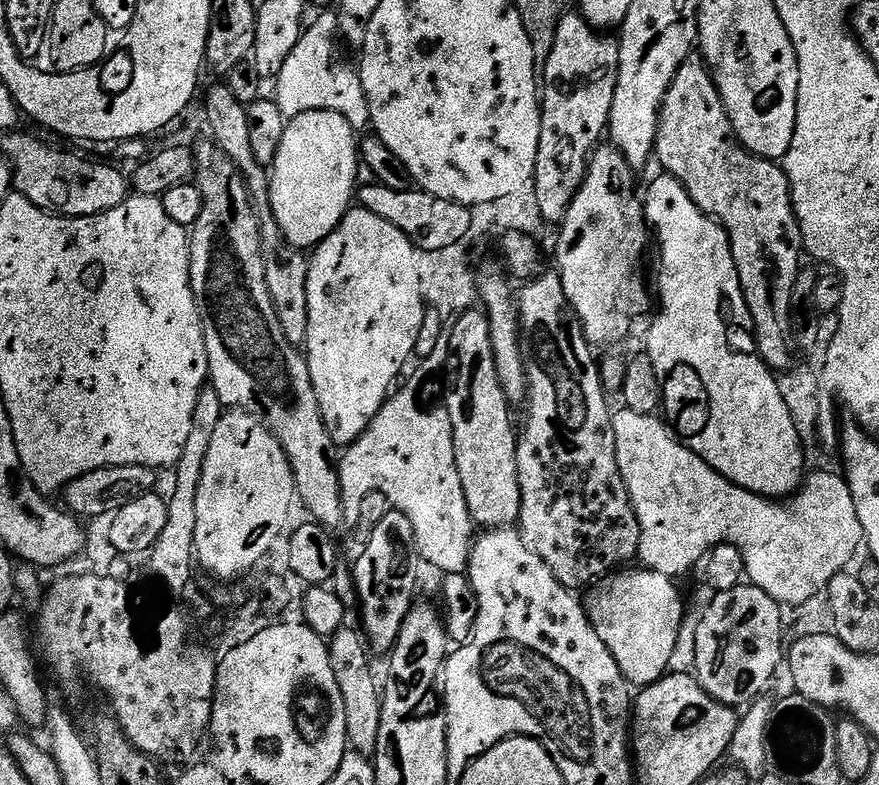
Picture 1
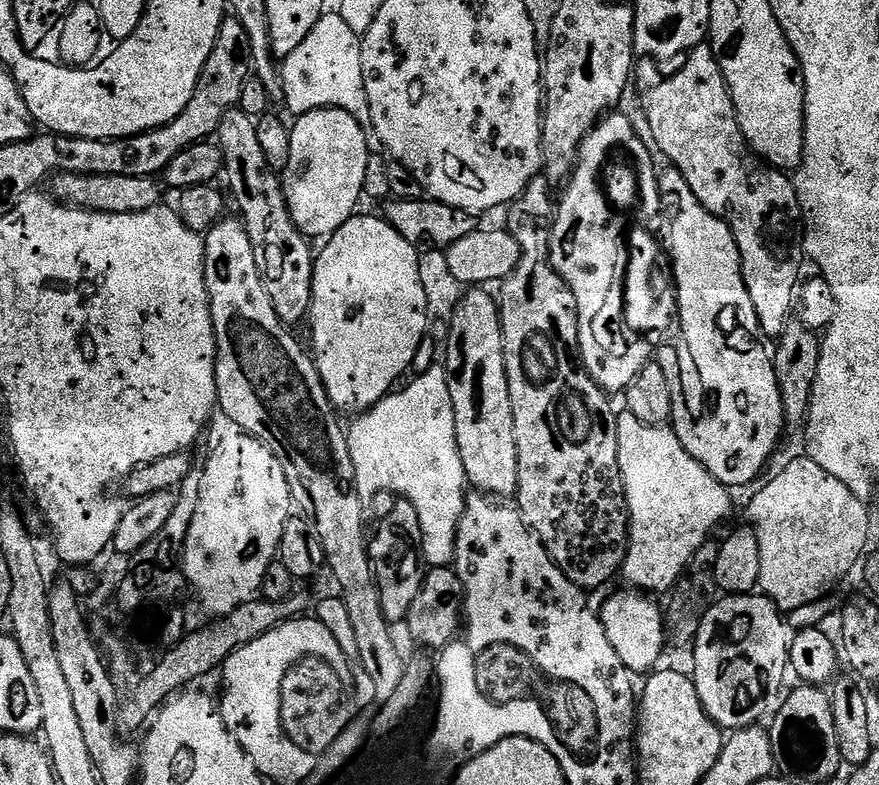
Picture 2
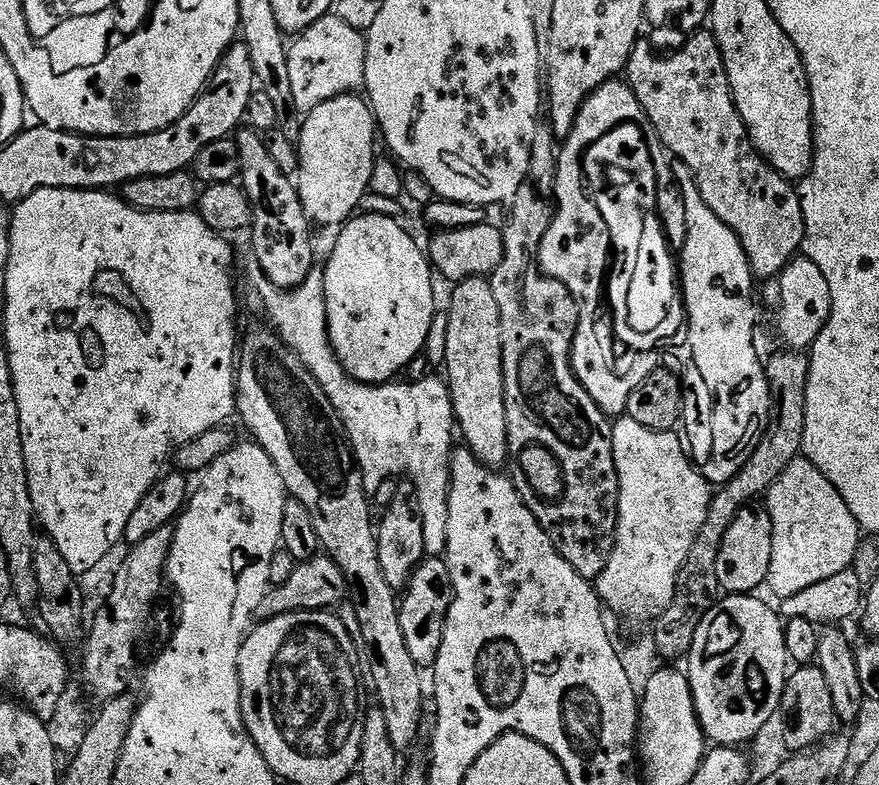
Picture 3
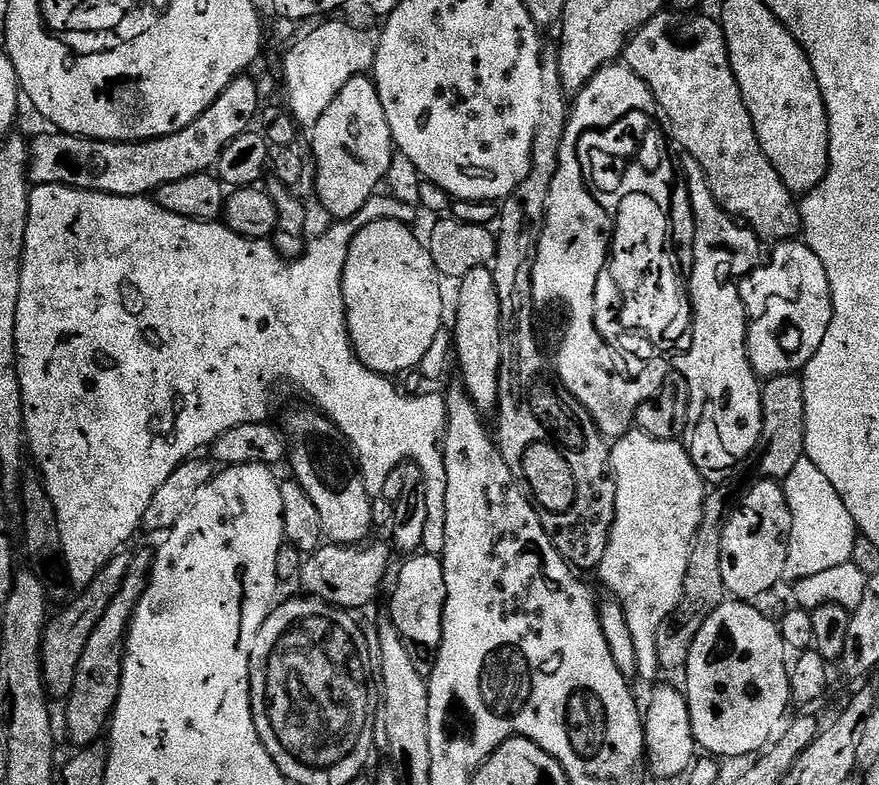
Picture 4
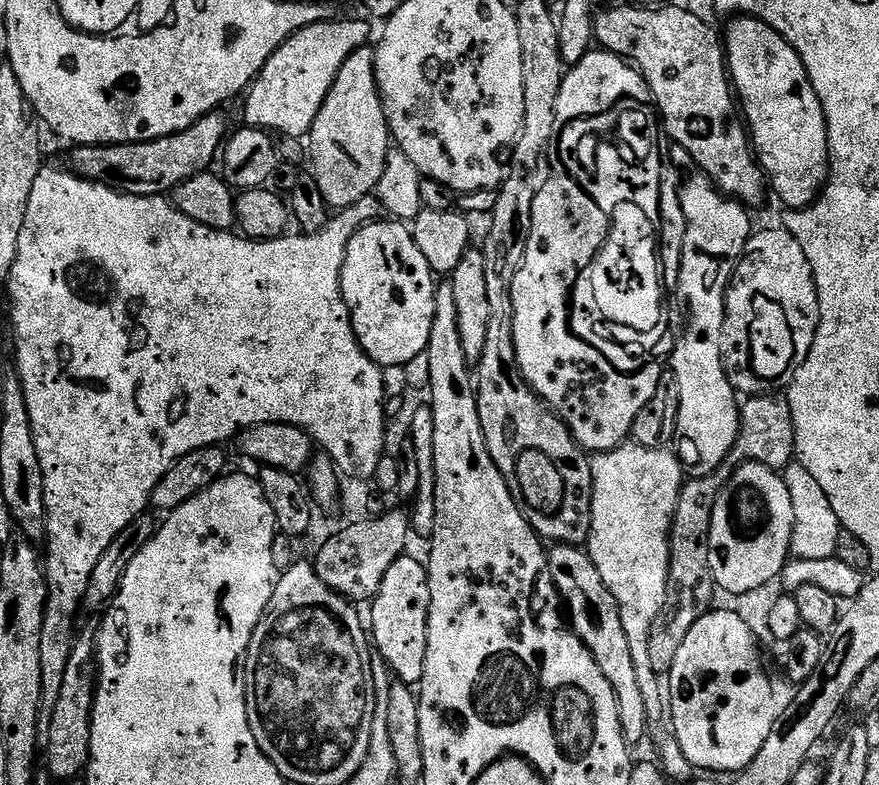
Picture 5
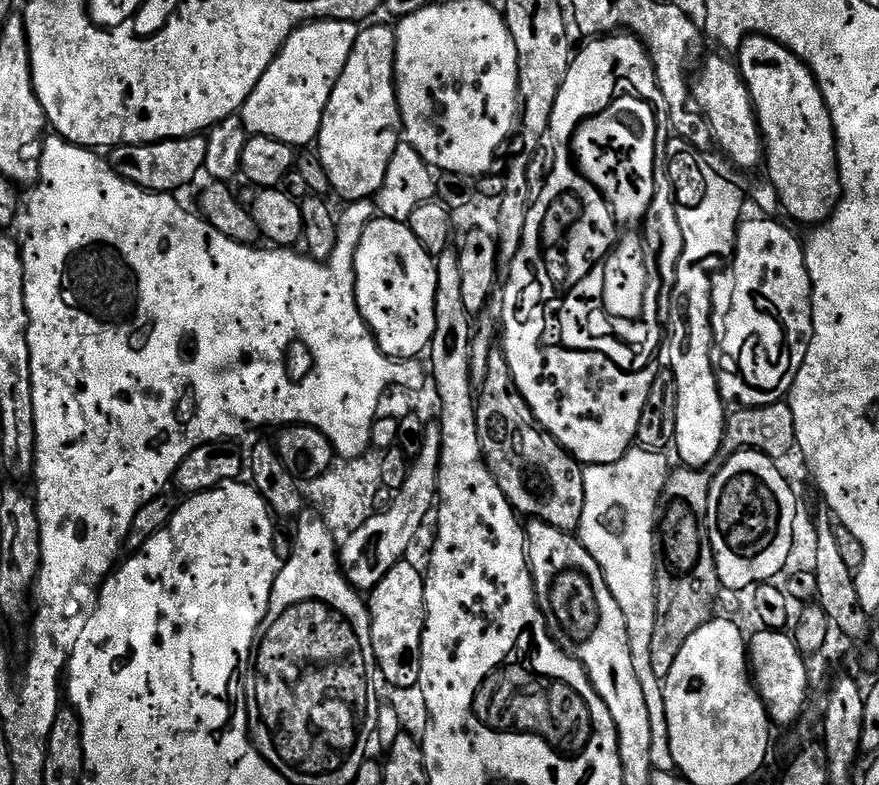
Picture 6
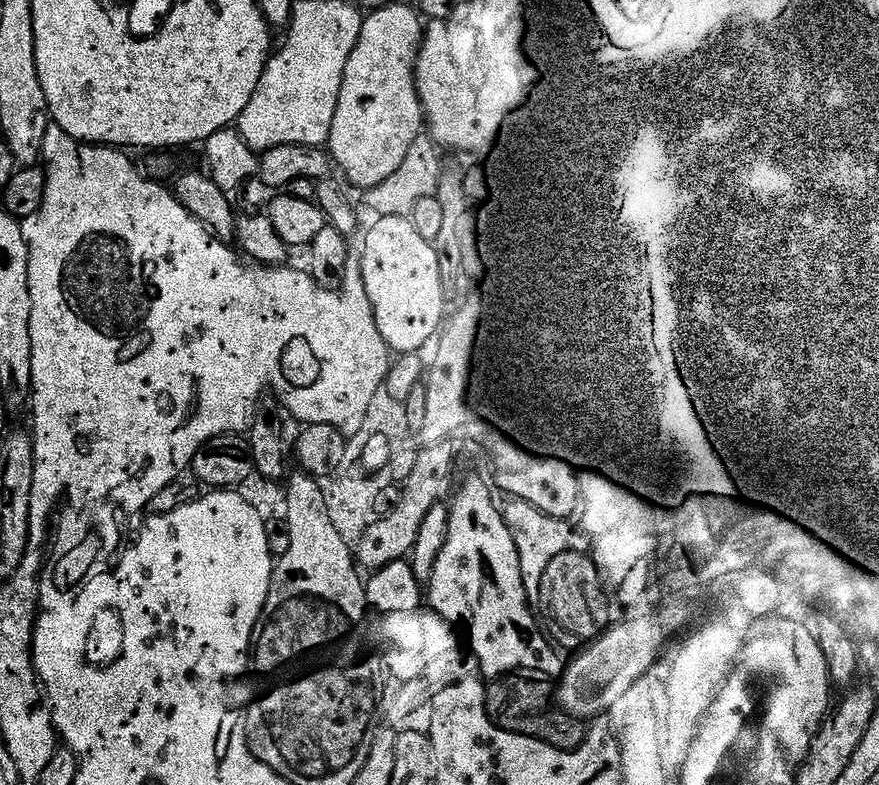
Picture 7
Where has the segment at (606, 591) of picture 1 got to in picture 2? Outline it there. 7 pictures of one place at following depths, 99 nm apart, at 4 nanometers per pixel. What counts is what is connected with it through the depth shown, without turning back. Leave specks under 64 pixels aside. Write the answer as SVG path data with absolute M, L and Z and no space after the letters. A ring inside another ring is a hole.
M627 590L616 592L599 609L598 615L606 630L606 638L610 638L610 646L614 646L614 654L622 658L629 672L633 674L648 674L657 667L660 655L664 652L665 613L661 605L655 604L655 599L649 598L643 591Z

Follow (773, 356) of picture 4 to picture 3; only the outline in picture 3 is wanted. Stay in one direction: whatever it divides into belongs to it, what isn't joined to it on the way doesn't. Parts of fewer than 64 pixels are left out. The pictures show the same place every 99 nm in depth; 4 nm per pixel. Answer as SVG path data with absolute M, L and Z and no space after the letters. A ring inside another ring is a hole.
M797 258L789 261L780 275L775 277L776 293L769 298L768 304L776 311L776 332L785 349L808 350L818 338L818 334L828 323L828 315L832 312L830 286L814 266L814 262L807 258Z

